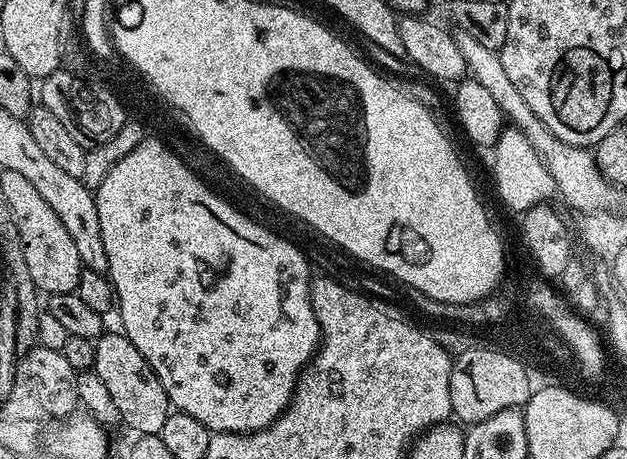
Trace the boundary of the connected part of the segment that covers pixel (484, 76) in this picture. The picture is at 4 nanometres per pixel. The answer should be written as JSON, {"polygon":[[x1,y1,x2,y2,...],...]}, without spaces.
{"polygon":[[457,31,455,37,458,50,462,50,467,75,471,79,477,80,494,98,494,102,498,102,498,106,504,111,505,117,515,127,519,128,522,134,526,134,526,138,530,138,530,146,534,146,534,150,538,150,542,162,554,178,559,197,563,197,570,207,577,208,580,214,599,213,608,204,606,202,610,185,604,179,604,175,600,173,600,168,596,165,595,155,587,148,575,148,559,140,541,122,538,114,534,114,534,110,530,110,530,106,526,106,522,94,518,94,514,82,510,82,510,77,507,76,506,70,502,67,502,58,499,52,490,50,487,46,481,46,474,38,470,38,470,34,465,32]]}

